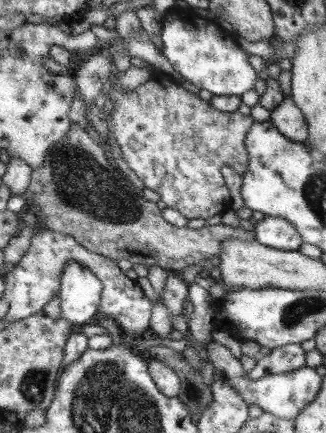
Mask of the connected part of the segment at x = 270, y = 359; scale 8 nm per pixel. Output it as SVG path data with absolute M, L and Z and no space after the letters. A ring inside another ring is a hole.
M300 344L279 346L257 356L257 363L249 373L256 380L272 374L284 374L306 366L307 353Z

